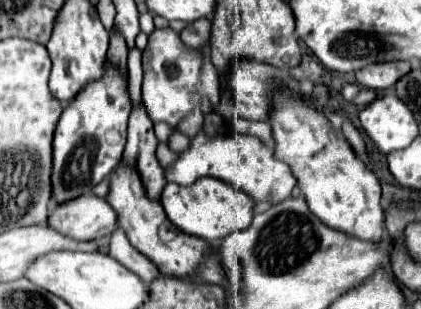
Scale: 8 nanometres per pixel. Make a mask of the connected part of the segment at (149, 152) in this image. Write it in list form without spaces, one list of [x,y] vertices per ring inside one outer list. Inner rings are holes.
[[[139,103],[129,115],[129,129],[127,129],[127,145],[125,145],[125,161],[135,167],[143,179],[147,195],[151,199],[159,199],[165,187],[165,171],[155,157],[157,137],[153,133],[153,121],[145,113],[145,107]]]

